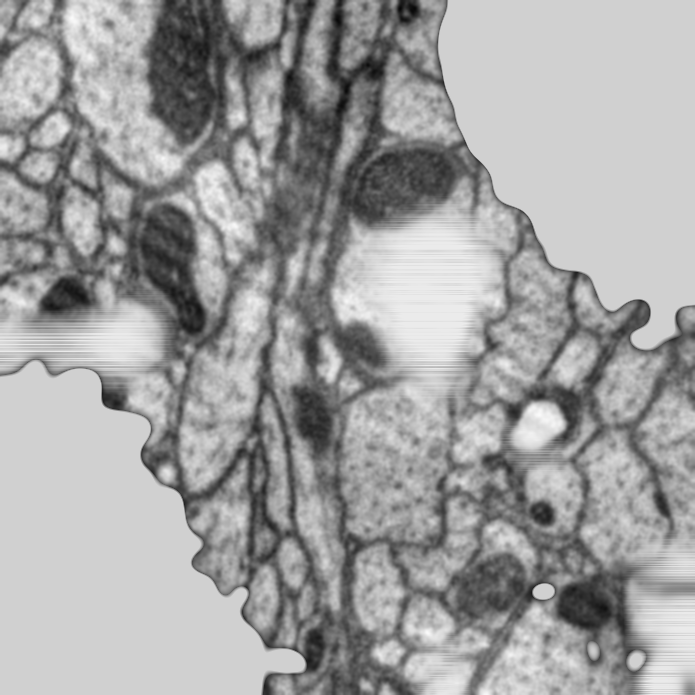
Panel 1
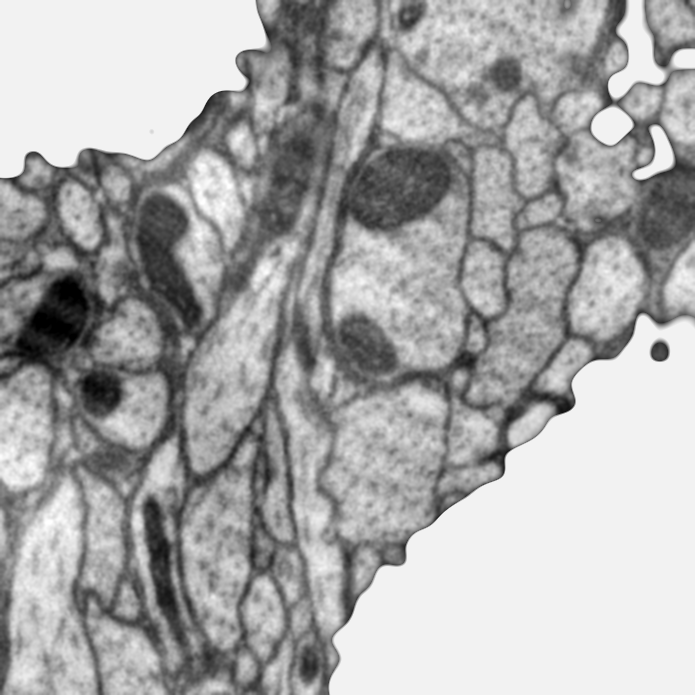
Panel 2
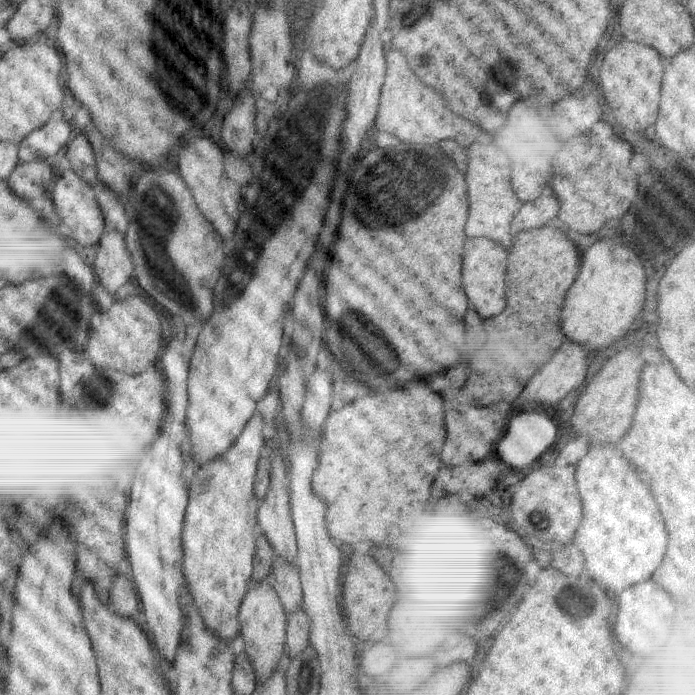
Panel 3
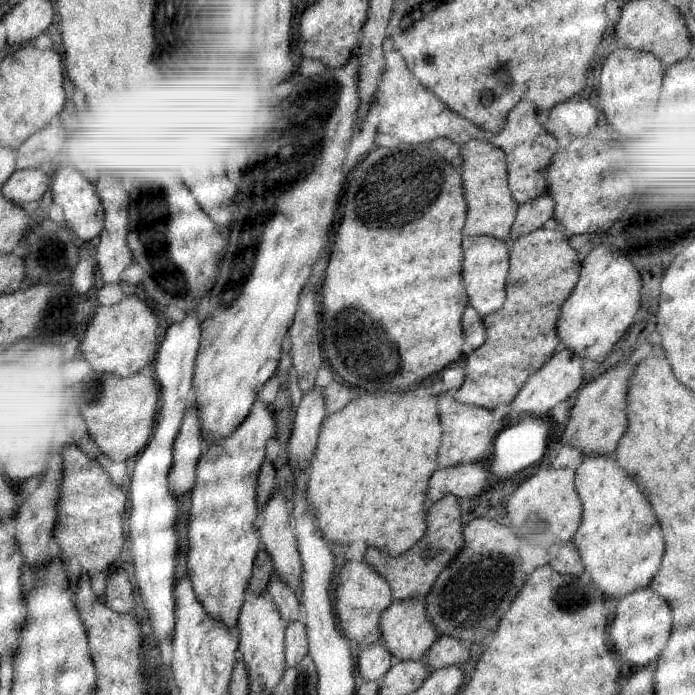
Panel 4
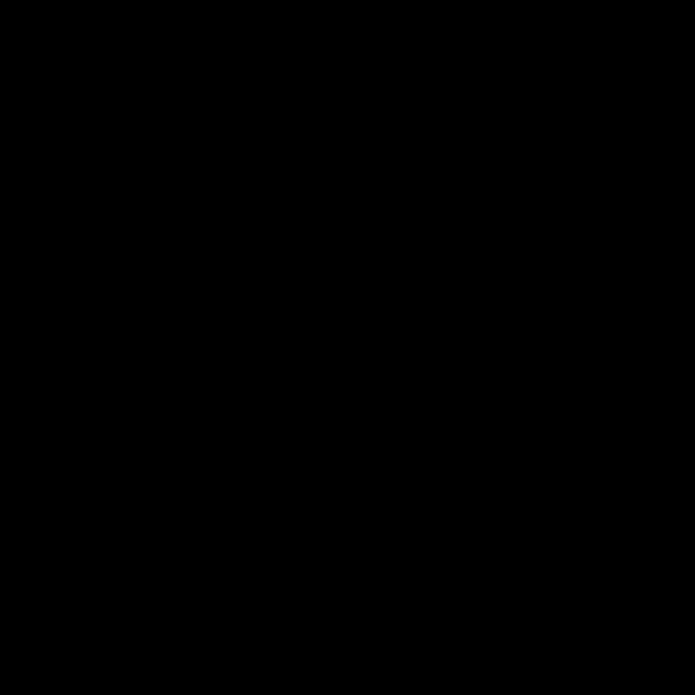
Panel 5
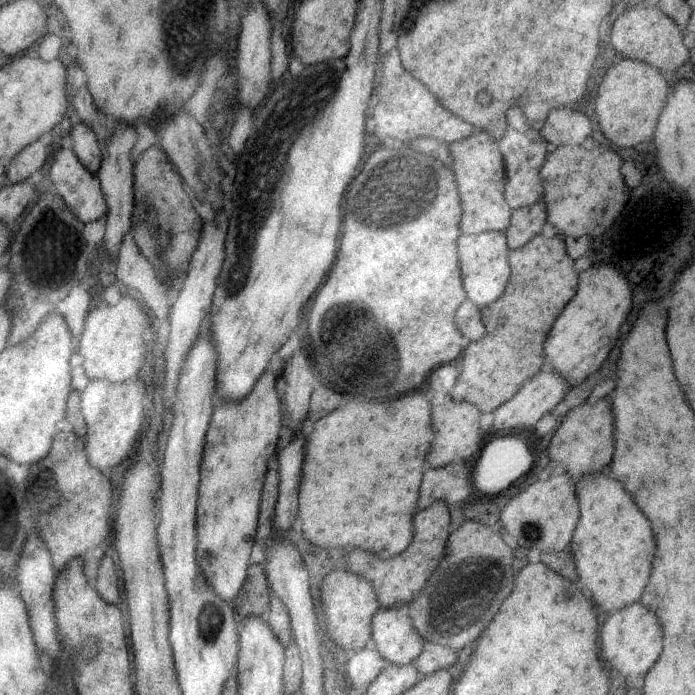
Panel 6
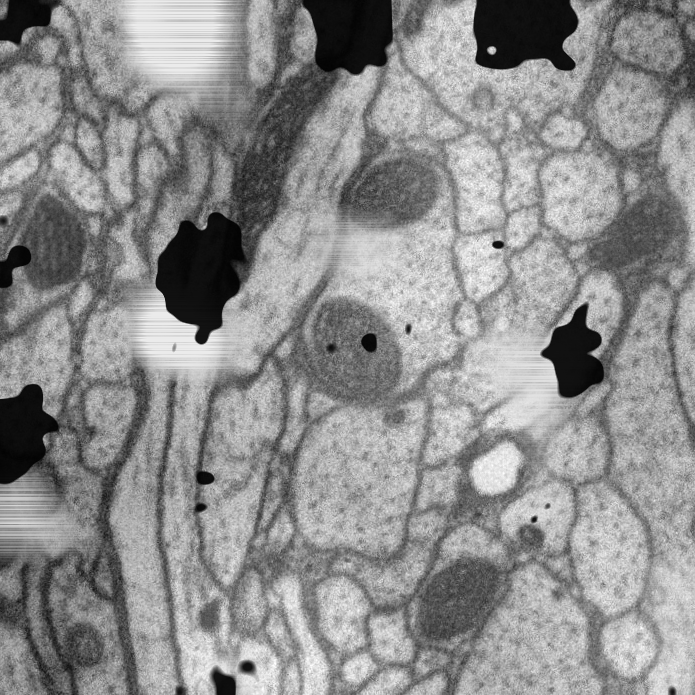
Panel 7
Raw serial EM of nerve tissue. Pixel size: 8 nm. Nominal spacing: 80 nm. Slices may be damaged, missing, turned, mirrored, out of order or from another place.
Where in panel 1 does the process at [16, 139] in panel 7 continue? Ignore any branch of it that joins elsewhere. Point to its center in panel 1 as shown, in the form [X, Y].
[32, 77]

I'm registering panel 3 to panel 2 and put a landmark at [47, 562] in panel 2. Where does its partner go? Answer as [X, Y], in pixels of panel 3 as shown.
[47, 562]

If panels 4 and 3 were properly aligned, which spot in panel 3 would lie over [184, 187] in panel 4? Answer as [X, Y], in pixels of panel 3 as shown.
[184, 187]

